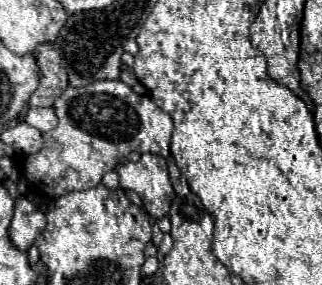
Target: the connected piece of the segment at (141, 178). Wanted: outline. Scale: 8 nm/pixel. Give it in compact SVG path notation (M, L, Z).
M145 153L137 163L117 165L115 171L123 189L131 189L141 195L143 207L151 217L161 219L169 211L175 193L163 157Z

